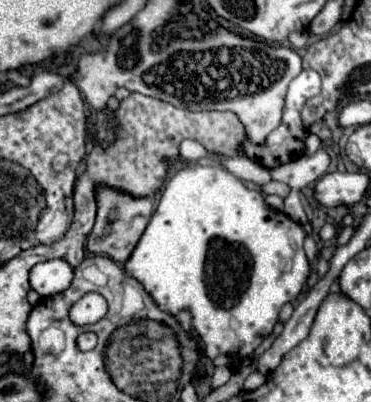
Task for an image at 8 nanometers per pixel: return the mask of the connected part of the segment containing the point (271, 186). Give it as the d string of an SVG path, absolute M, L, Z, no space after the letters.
M275 180L263 184L261 190L263 190L263 194L277 194L277 196L281 196L281 198L285 198L285 196L289 194L289 186L283 184L283 182L275 182Z

